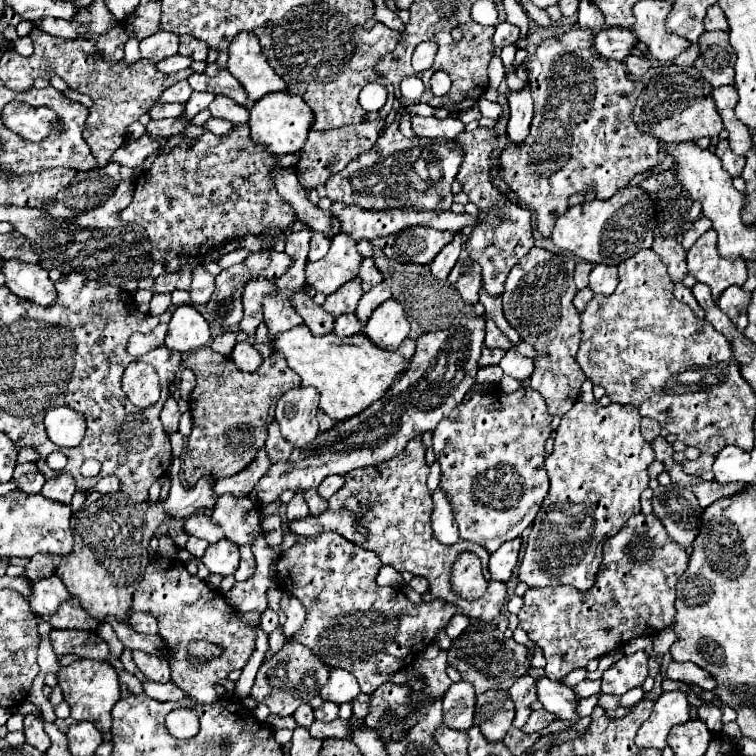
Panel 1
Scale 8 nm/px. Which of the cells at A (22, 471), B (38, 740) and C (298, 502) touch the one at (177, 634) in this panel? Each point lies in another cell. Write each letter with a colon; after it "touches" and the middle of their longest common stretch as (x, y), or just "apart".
A: apart
B: apart
C: apart

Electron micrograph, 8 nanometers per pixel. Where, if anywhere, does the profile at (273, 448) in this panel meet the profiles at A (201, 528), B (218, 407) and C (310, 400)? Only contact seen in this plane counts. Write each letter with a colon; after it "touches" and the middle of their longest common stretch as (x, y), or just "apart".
A: apart
B: touches (267, 433)
C: touches (282, 434)

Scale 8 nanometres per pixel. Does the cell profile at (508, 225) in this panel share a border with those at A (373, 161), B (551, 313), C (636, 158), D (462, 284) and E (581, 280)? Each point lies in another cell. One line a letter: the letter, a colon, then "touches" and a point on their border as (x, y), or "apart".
A: touches (462, 158)
B: touches (512, 268)
C: touches (529, 210)
D: touches (481, 270)
E: apart

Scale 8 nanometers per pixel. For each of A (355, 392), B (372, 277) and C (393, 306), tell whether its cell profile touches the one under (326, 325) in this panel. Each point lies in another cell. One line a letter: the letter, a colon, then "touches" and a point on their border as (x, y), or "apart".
A: touches (313, 333)
B: apart
C: apart

